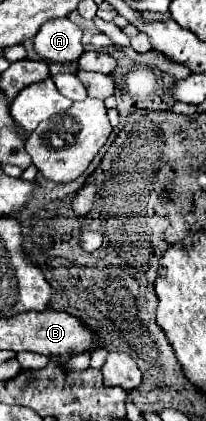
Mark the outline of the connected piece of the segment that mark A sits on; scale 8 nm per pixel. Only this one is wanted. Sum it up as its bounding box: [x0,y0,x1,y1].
[33,17,85,65]

